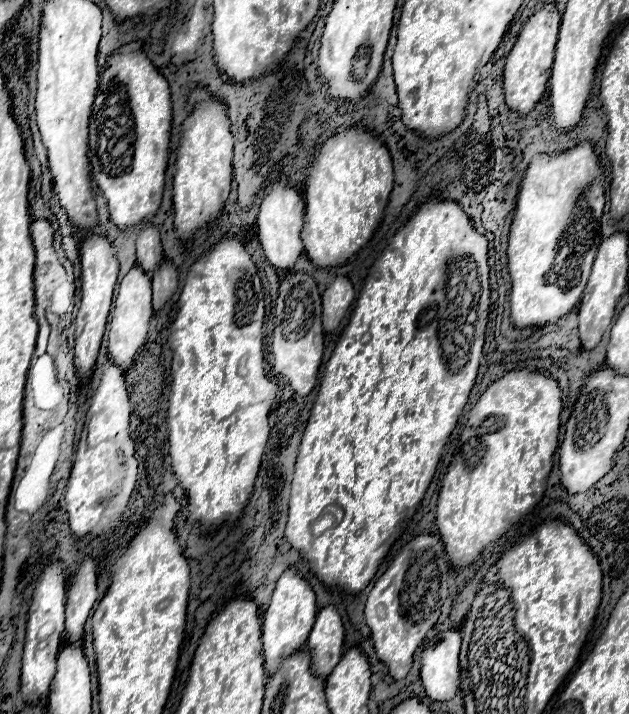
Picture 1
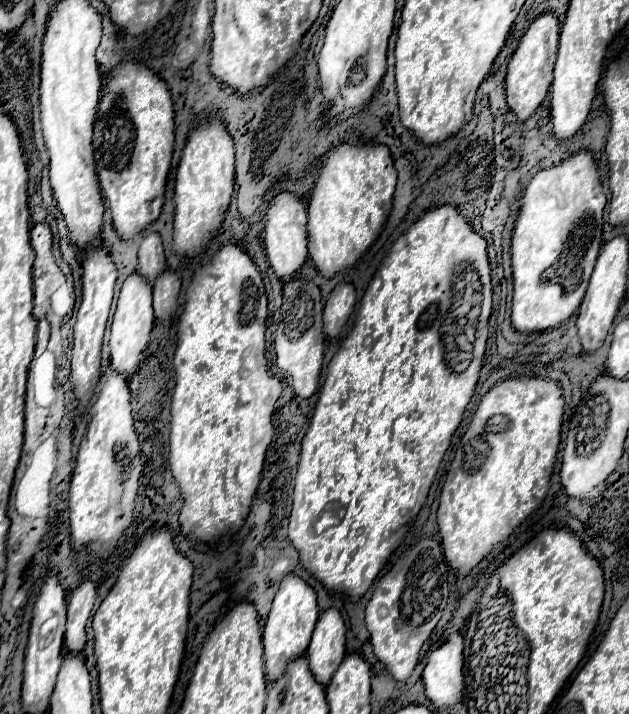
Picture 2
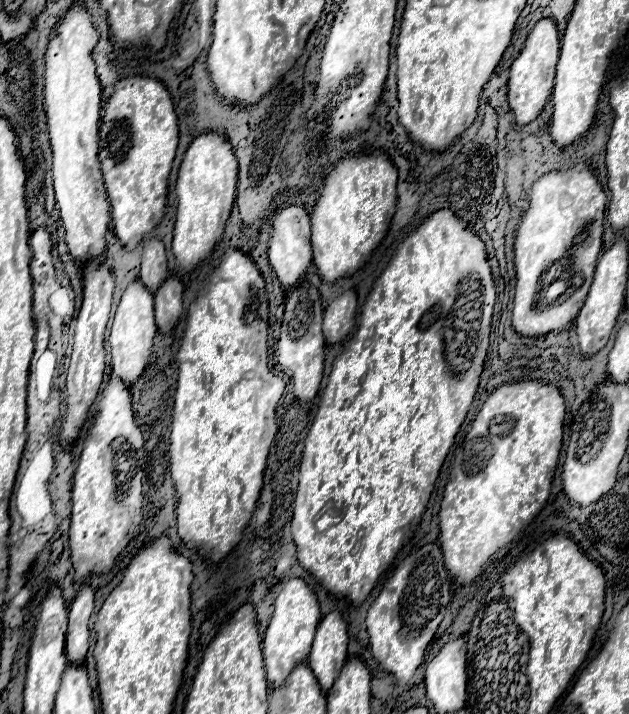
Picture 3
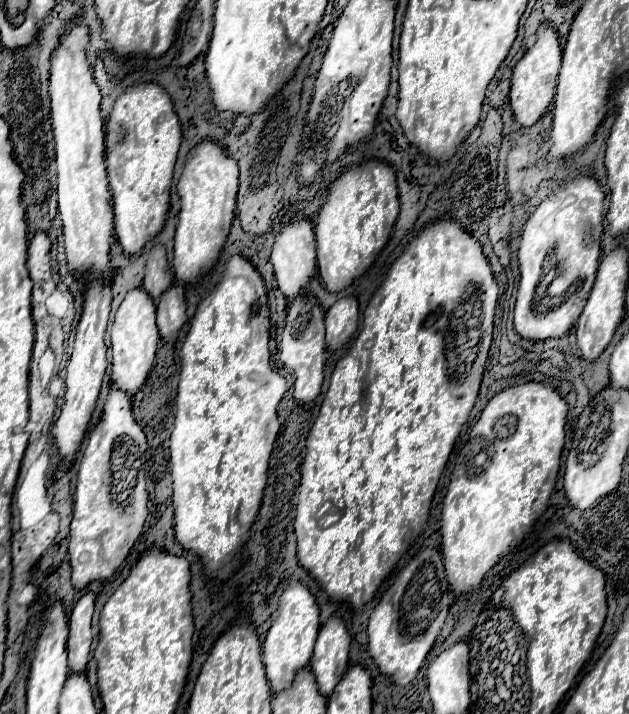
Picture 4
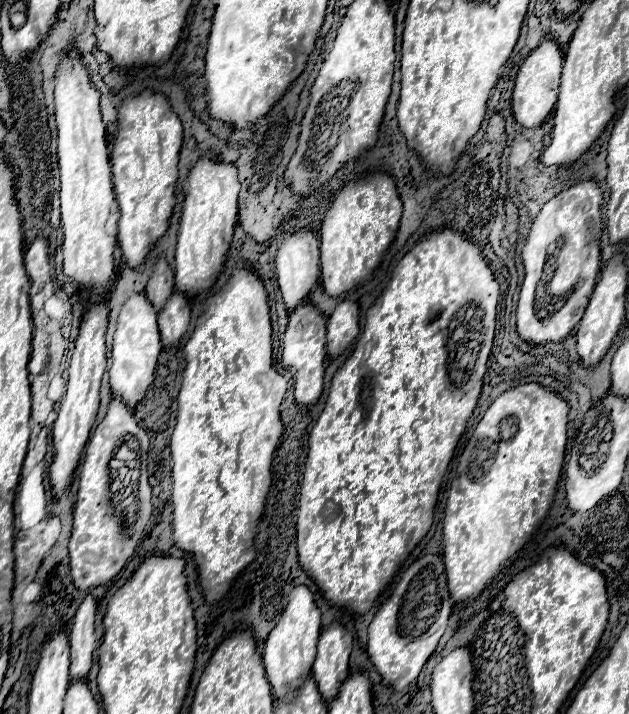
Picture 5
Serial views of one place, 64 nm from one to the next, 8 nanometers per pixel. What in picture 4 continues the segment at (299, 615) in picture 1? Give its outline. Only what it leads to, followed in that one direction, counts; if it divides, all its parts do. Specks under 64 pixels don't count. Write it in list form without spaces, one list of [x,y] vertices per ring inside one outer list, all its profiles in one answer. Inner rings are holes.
[[[292,582],[278,600],[278,618],[270,626],[266,640],[264,640],[264,664],[266,664],[266,678],[274,692],[286,690],[294,680],[294,674],[308,666],[310,654],[314,650],[314,642],[320,630],[320,610],[316,598],[302,582]]]

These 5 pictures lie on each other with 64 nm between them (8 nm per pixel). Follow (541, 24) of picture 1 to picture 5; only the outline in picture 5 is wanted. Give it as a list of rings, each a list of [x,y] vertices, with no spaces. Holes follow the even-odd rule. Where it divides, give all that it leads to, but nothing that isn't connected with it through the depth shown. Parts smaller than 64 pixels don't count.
[[[546,36],[540,42],[540,46],[526,56],[526,60],[520,64],[516,74],[514,92],[512,92],[512,112],[518,124],[522,124],[524,128],[536,128],[548,118],[548,114],[554,108],[554,102],[558,100],[560,72],[562,72],[562,50],[552,38]]]

